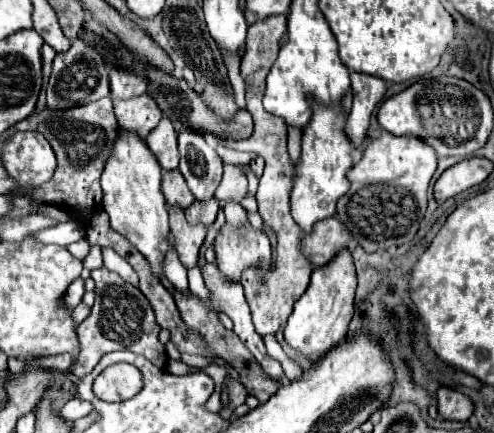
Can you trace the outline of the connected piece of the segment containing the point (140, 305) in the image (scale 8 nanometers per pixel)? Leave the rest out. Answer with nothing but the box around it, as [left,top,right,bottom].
[71,266,165,376]

